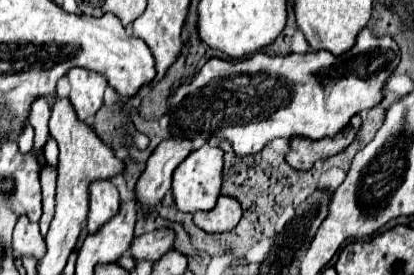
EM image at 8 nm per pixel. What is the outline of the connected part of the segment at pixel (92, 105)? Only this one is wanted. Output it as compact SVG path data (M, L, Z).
M73 67L67 75L71 83L69 101L73 103L77 117L85 121L87 117L93 117L103 105L103 93L107 89L107 81L99 73L81 67Z

